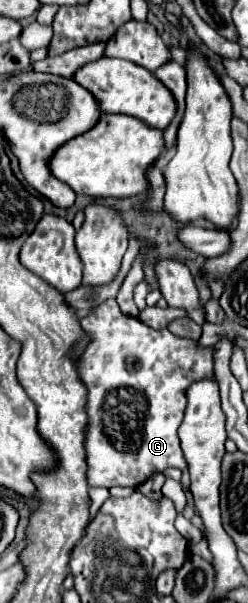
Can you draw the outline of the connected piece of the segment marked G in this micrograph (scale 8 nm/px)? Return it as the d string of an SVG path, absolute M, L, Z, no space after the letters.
M107 299L89 315L79 319L83 333L89 337L81 355L75 355L75 365L81 381L87 387L87 425L85 425L85 453L87 453L87 481L91 487L137 487L153 473L167 467L185 469L185 457L179 447L177 429L185 413L185 391L191 381L215 379L213 347L203 349L199 341L173 335L169 329L151 329L137 317L125 315L115 299Z

